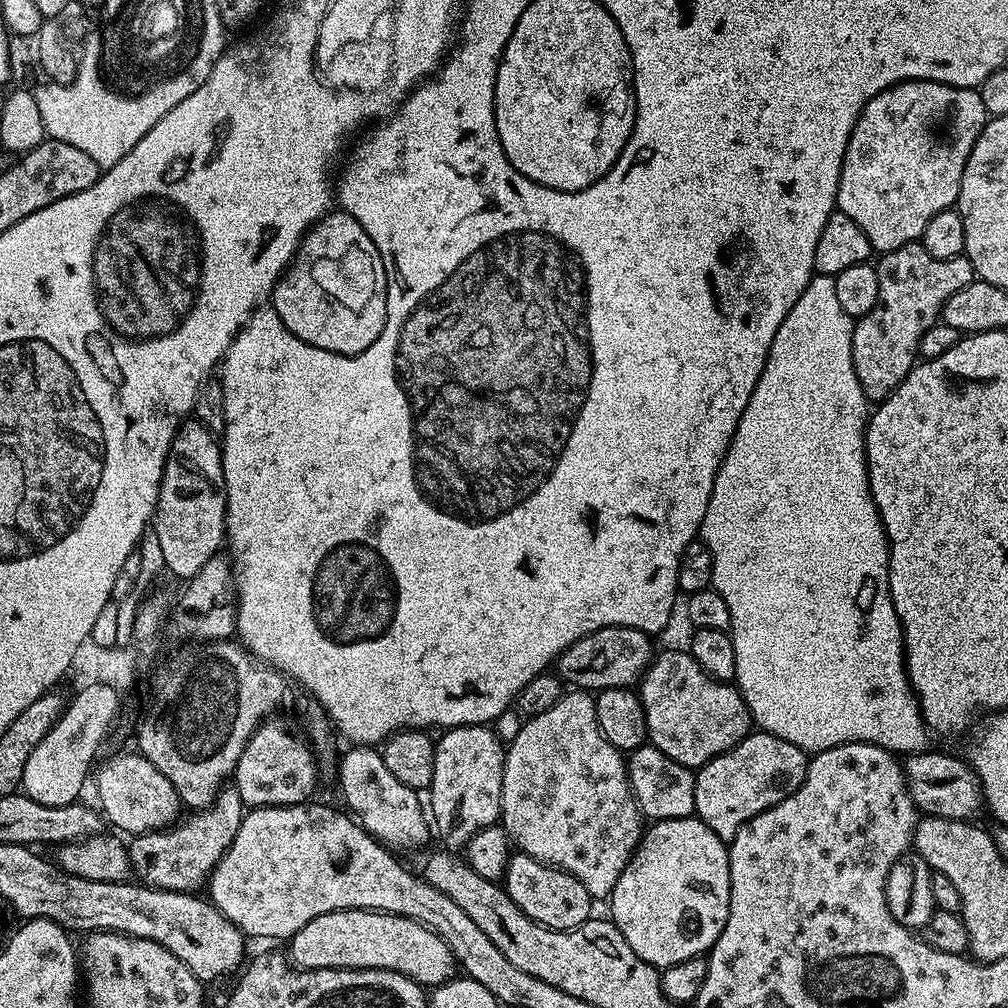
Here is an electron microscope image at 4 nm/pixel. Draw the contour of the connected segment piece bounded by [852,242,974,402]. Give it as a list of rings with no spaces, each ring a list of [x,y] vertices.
[[[919,242],[883,253],[875,261],[878,302],[870,314],[859,317],[852,329],[852,357],[858,382],[869,401],[887,400],[888,395],[918,363],[922,334],[940,320],[940,311],[950,294],[974,279],[968,257],[933,258]]]

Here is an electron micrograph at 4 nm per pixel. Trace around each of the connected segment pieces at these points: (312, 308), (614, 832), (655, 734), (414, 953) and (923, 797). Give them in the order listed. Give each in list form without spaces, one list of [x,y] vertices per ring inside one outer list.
[[[336,210],[304,236],[288,271],[273,288],[270,304],[295,337],[332,355],[354,356],[366,351],[381,334],[387,297],[388,279],[380,251],[357,219]]]
[[[584,690],[568,691],[561,695],[558,702],[554,702],[554,706],[550,706],[550,710],[542,710],[542,714],[527,717],[523,721],[518,736],[507,745],[504,754],[504,773],[502,774],[500,820],[503,828],[508,832],[509,841],[523,855],[541,860],[543,864],[551,864],[553,868],[561,868],[564,872],[576,876],[578,882],[582,882],[582,886],[586,886],[586,890],[592,896],[593,901],[600,902],[603,896],[604,899],[611,897],[614,886],[618,886],[618,878],[622,878],[622,870],[626,870],[630,858],[636,853],[636,848],[640,845],[640,838],[645,831],[646,824],[642,819],[640,807],[634,798],[632,787],[628,781],[628,765],[625,757],[614,746],[610,746],[610,742],[606,742],[606,738],[598,726],[595,699]]]
[[[688,650],[684,652],[657,651],[648,669],[638,681],[638,695],[646,714],[647,743],[662,750],[662,754],[674,758],[674,762],[693,770],[701,768],[718,754],[742,742],[742,738],[747,736],[753,727],[752,716],[748,712],[740,689],[731,683],[713,680],[712,677],[707,676],[702,666],[698,666],[698,662]]]
[[[347,908],[322,914],[290,937],[290,960],[298,968],[377,968],[409,976],[421,986],[435,986],[453,979],[458,961],[437,932],[405,916]]]
[[[913,752],[903,761],[904,776],[908,779],[908,793],[917,809],[924,816],[937,816],[951,820],[977,819],[980,808],[982,812],[982,789],[980,780],[972,765],[965,759],[947,756],[944,752]]]

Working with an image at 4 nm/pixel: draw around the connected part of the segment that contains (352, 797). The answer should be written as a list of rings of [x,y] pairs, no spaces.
[[[352,746],[349,752],[339,757],[338,777],[340,792],[344,795],[347,811],[361,828],[375,836],[389,849],[420,848],[428,840],[430,820],[426,808],[420,805],[421,793],[410,786],[402,786],[390,770],[386,770],[384,757],[375,747]]]

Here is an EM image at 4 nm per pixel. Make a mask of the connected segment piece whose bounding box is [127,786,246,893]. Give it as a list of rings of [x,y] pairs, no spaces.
[[[225,786],[210,807],[193,811],[159,832],[137,835],[133,839],[136,841],[127,845],[131,867],[148,868],[146,880],[153,888],[195,893],[207,885],[217,862],[234,842],[234,834],[238,834],[242,826],[245,811],[246,806],[235,786]]]

